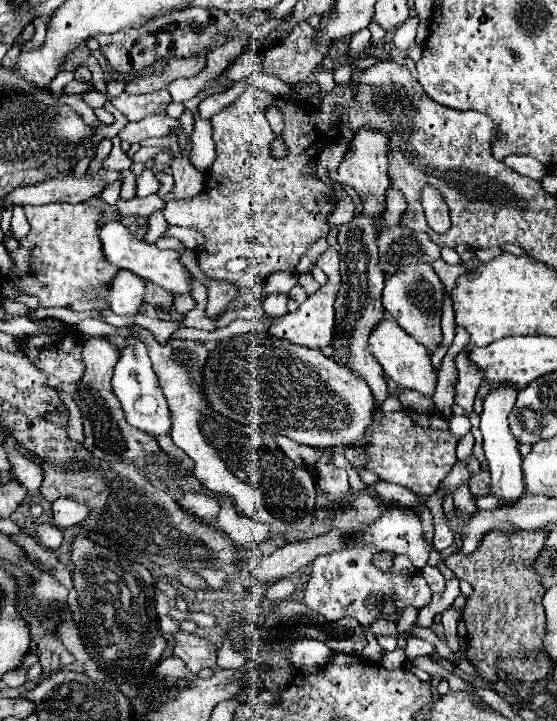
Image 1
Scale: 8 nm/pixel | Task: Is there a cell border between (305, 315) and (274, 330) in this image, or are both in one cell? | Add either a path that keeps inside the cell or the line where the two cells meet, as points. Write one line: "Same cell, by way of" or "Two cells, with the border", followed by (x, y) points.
Same cell, by way of (289, 321)

